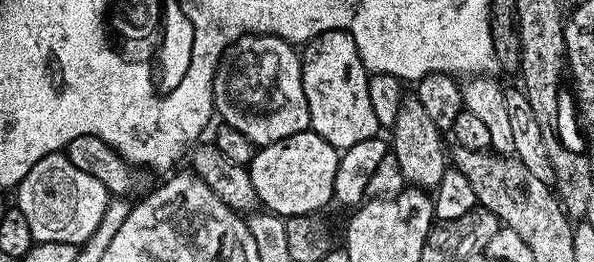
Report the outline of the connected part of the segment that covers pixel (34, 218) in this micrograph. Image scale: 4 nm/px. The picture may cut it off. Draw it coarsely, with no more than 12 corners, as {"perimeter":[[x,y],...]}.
{"perimeter":[[66,153],[42,157],[16,209],[35,242],[91,238],[111,203]]}

